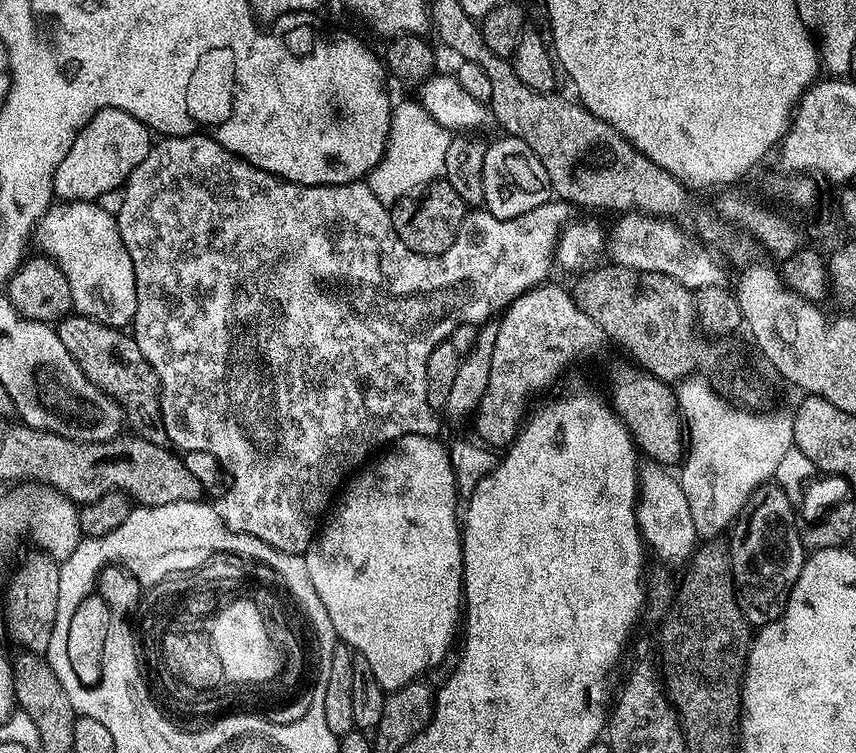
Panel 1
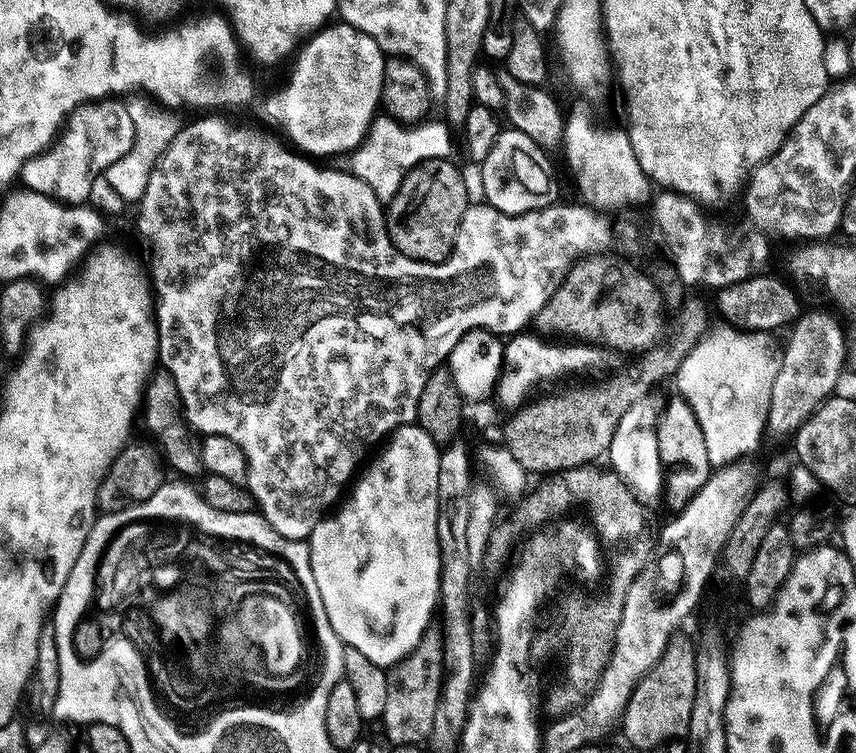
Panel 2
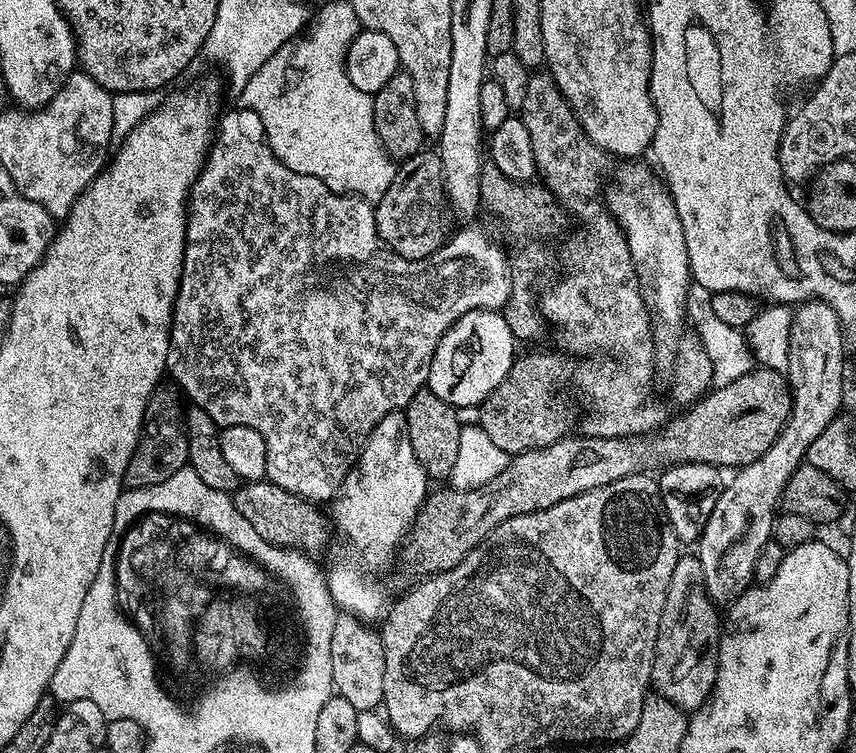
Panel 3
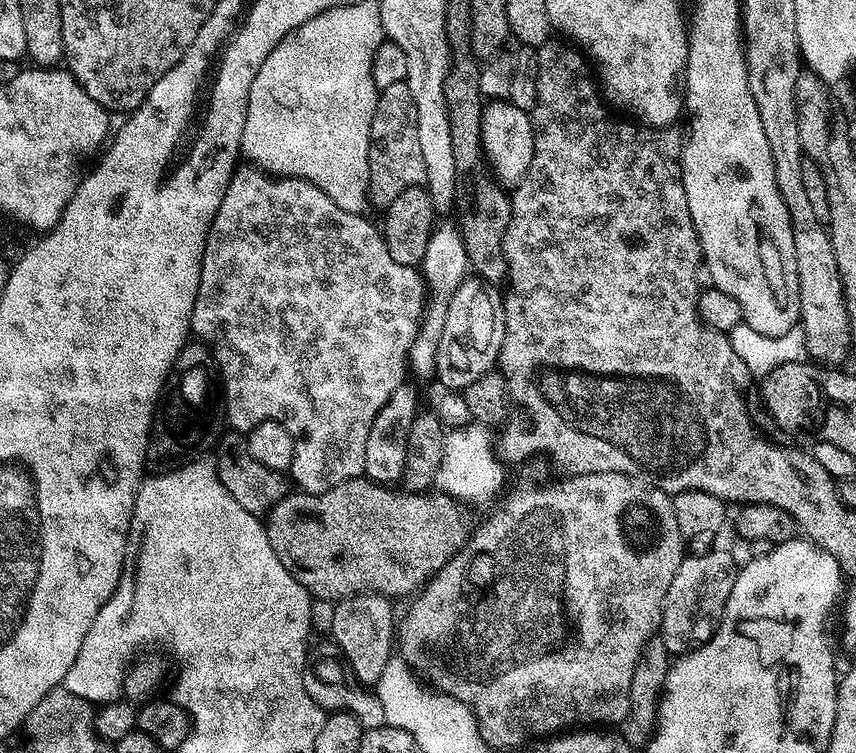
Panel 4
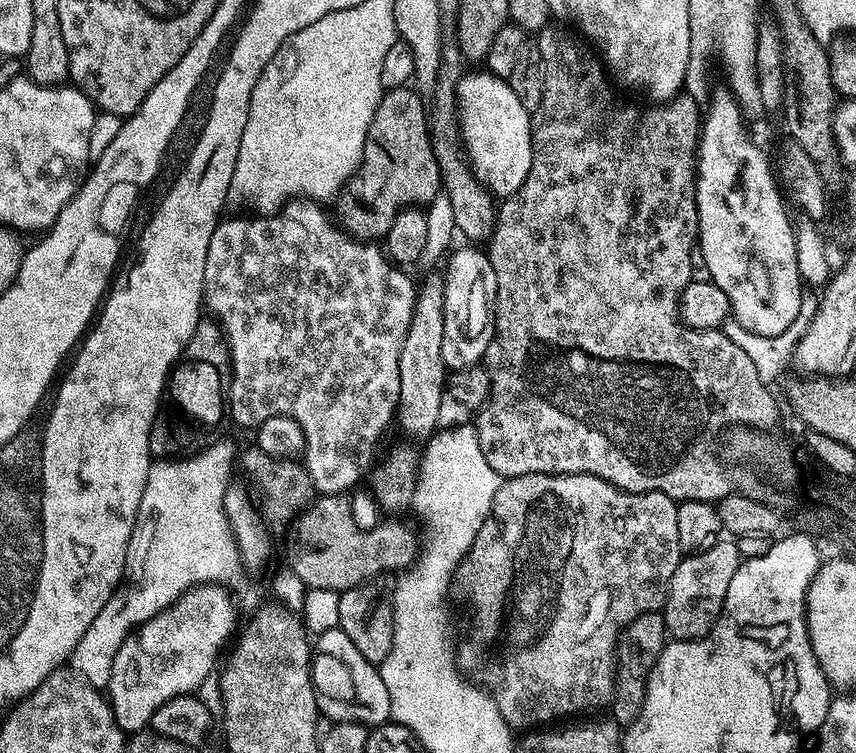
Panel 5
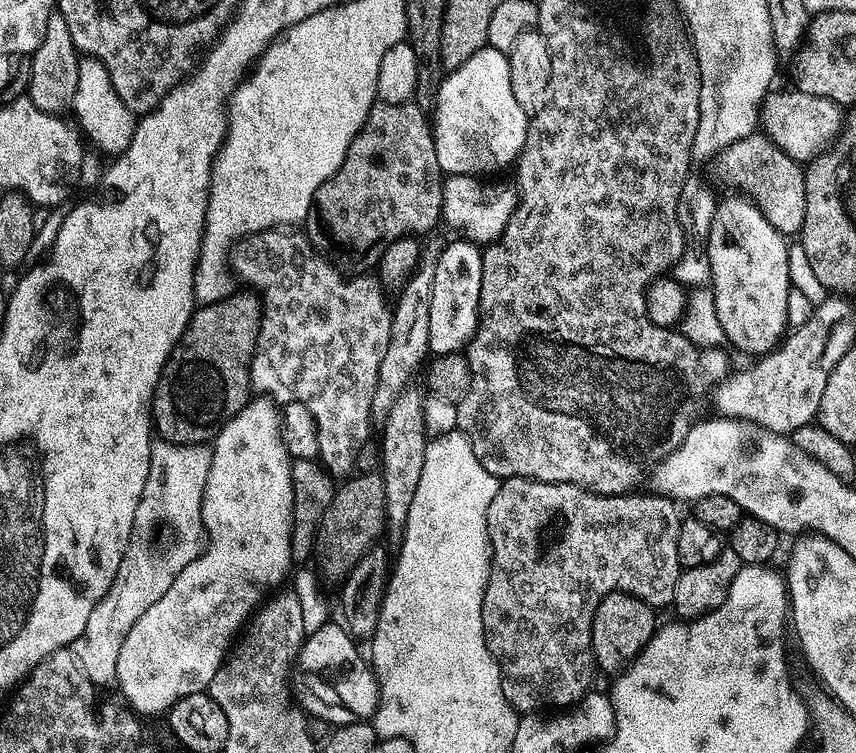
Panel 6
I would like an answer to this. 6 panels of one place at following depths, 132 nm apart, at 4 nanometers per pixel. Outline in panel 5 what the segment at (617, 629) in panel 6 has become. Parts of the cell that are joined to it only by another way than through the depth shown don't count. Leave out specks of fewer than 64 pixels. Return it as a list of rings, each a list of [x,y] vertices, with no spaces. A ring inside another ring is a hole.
[[[643,612],[621,629],[614,649],[616,690],[612,693],[610,705],[611,719],[615,720],[617,724],[627,726],[634,723],[640,716],[640,707],[644,705],[648,675],[654,662],[658,662],[665,643],[666,629],[664,617],[660,612]]]

